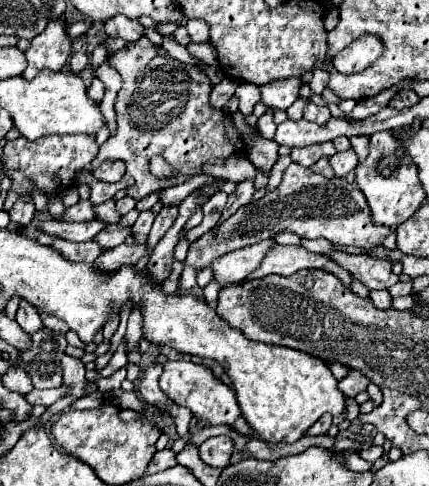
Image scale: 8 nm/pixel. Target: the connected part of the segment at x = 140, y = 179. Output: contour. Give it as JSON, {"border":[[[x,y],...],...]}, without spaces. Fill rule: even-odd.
{"border":[[[147,36],[131,46],[117,50],[107,56],[111,68],[115,68],[123,78],[123,88],[117,94],[117,134],[111,136],[101,148],[97,158],[79,172],[77,184],[87,182],[91,186],[91,202],[103,204],[111,200],[121,188],[127,186],[129,180],[135,180],[133,188],[129,188],[129,196],[135,200],[151,194],[151,190],[163,190],[175,184],[183,184],[191,176],[201,172],[201,164],[209,158],[227,158],[237,150],[245,148],[243,138],[237,134],[233,120],[209,106],[209,94],[213,84],[197,66],[187,66],[167,54],[163,46],[155,46]],[[151,156],[169,156],[169,166],[177,170],[171,178],[155,178],[149,170]],[[121,160],[127,164],[125,176],[121,182],[101,182],[91,174],[93,170],[107,162]]]}

